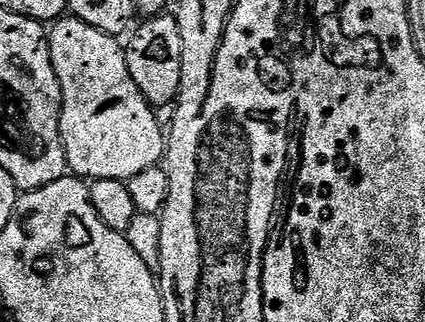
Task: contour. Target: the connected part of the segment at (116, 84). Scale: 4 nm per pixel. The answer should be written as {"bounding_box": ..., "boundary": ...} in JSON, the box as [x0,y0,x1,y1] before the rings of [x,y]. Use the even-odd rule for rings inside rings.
{"bounding_box":[48,16,166,182],"boundary":[[[64,16],[59,20],[53,21],[51,23],[50,29],[48,30],[48,47],[50,48],[50,60],[54,64],[54,72],[58,76],[58,80],[60,81],[60,91],[62,92],[62,100],[64,101],[62,105],[60,105],[60,142],[64,145],[64,155],[66,156],[66,160],[68,161],[68,170],[71,171],[73,175],[79,176],[84,180],[95,180],[98,178],[109,178],[110,180],[118,180],[119,182],[125,181],[127,179],[133,178],[134,176],[138,176],[138,172],[146,172],[146,168],[150,168],[151,166],[161,165],[162,159],[166,154],[166,134],[162,129],[160,131],[160,122],[156,119],[157,111],[153,109],[153,107],[149,106],[147,100],[142,96],[142,92],[138,88],[138,84],[134,84],[132,82],[132,77],[130,76],[130,72],[128,71],[128,56],[123,45],[120,46],[115,37],[113,35],[107,34],[103,30],[99,30],[96,27],[92,27],[88,23],[84,23],[82,19],[76,18],[73,16]]]}

